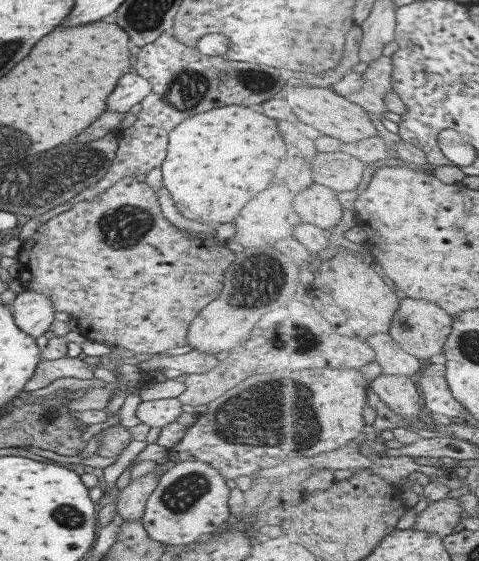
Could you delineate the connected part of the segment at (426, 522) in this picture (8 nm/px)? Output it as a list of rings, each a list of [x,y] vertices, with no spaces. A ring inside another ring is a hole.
[[[448,498],[429,503],[427,508],[417,515],[415,524],[410,528],[415,531],[444,535],[454,534],[454,527],[462,519],[462,505],[456,498]]]

